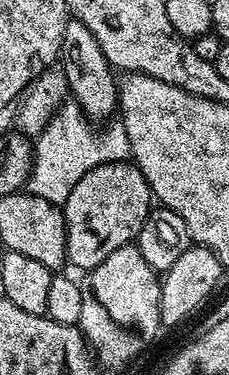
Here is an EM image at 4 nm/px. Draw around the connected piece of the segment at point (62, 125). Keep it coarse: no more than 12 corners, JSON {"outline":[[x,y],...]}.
{"outline":[[63,102],[32,144],[28,190],[61,206],[88,170],[131,159],[121,122]]}

